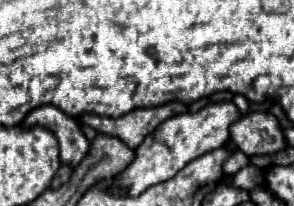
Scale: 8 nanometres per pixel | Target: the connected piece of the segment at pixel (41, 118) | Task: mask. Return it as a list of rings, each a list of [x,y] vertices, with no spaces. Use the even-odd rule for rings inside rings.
[[[40,106],[28,112],[28,116],[20,124],[22,128],[30,126],[42,126],[50,130],[60,144],[60,160],[72,164],[76,168],[76,162],[84,158],[84,152],[88,152],[88,140],[84,138],[80,124],[70,118],[68,114],[60,112],[56,106]]]

